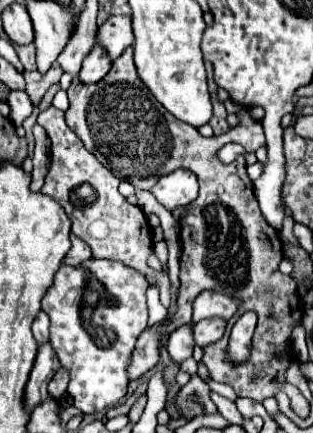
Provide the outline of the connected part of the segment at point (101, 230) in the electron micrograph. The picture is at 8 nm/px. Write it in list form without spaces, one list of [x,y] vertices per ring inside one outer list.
[[[50,107],[48,111],[42,111],[38,115],[38,123],[46,129],[48,133],[48,139],[52,143],[50,147],[50,155],[52,155],[52,161],[50,161],[50,171],[46,175],[46,181],[44,181],[44,187],[42,187],[42,193],[52,197],[68,215],[70,223],[72,223],[72,233],[80,239],[84,239],[90,249],[92,249],[92,257],[94,259],[112,259],[112,261],[120,261],[124,263],[126,267],[132,267],[136,269],[138,273],[142,273],[150,285],[156,285],[159,289],[160,303],[166,308],[170,306],[170,280],[169,275],[163,271],[154,271],[148,267],[146,259],[152,251],[152,235],[150,235],[150,227],[148,227],[148,219],[144,215],[144,211],[138,207],[138,205],[130,205],[126,203],[126,199],[118,193],[118,179],[98,163],[98,159],[80,143],[78,135],[72,133],[72,129],[68,129],[68,125],[64,123],[64,113],[56,107]]]

